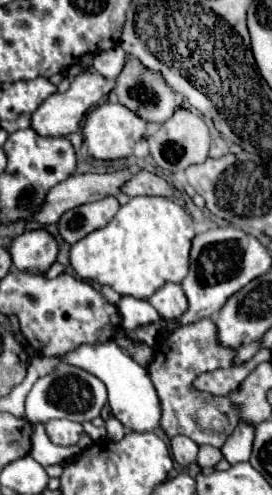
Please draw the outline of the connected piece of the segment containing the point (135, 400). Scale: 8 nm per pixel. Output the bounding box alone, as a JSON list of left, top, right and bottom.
[63,340,159,432]

